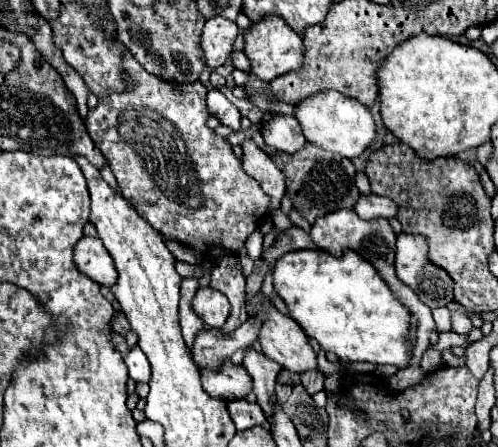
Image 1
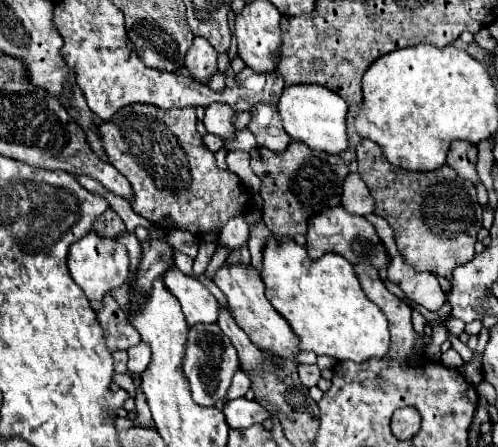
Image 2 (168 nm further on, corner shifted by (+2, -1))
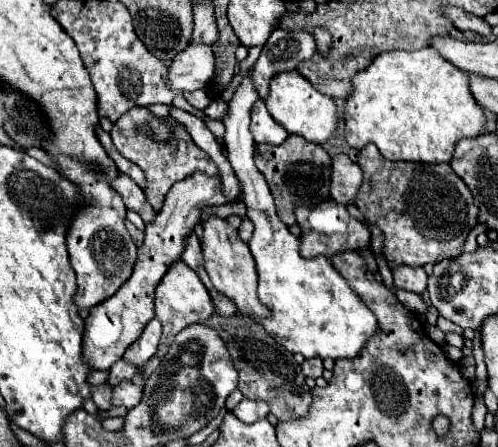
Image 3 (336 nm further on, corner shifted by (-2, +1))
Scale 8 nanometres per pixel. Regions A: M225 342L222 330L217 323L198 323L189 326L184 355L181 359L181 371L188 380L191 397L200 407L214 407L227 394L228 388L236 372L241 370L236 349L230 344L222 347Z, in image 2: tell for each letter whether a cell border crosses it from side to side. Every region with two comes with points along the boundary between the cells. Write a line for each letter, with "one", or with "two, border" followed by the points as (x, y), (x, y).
A: one

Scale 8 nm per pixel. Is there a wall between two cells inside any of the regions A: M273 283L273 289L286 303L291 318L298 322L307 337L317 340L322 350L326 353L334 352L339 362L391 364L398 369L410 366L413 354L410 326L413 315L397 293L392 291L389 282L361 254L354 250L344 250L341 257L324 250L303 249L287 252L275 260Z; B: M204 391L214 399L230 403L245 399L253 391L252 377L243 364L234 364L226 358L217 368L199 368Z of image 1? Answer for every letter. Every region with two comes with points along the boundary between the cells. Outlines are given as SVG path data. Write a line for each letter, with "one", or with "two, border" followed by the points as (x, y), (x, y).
A: one
B: one

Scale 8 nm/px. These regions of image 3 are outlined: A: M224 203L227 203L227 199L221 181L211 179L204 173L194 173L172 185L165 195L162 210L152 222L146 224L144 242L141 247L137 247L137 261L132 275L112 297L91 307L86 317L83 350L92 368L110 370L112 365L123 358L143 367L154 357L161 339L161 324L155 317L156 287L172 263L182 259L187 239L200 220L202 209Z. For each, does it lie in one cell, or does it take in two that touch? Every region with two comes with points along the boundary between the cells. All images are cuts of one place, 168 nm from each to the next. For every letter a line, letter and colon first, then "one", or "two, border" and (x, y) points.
A: two, border (154, 316), (123, 353), (123, 357)

